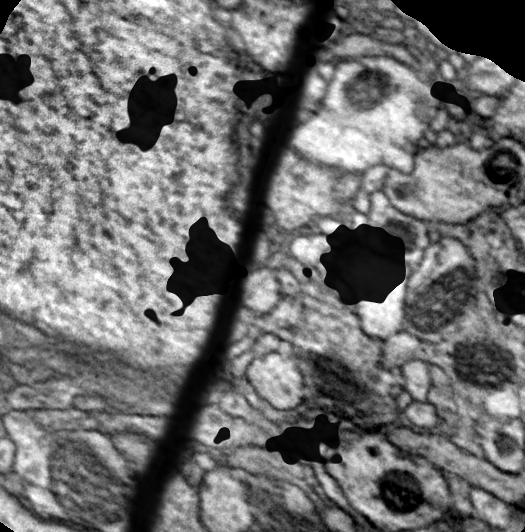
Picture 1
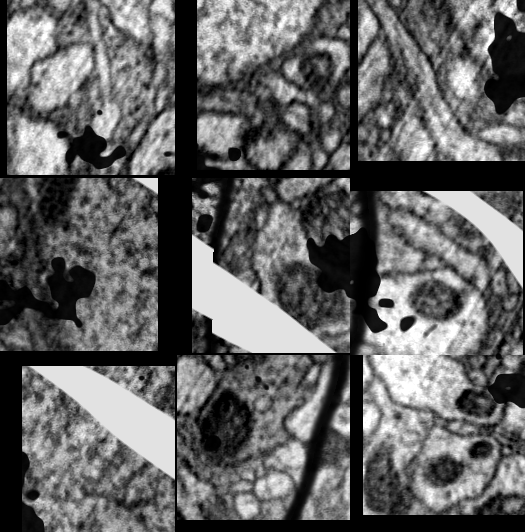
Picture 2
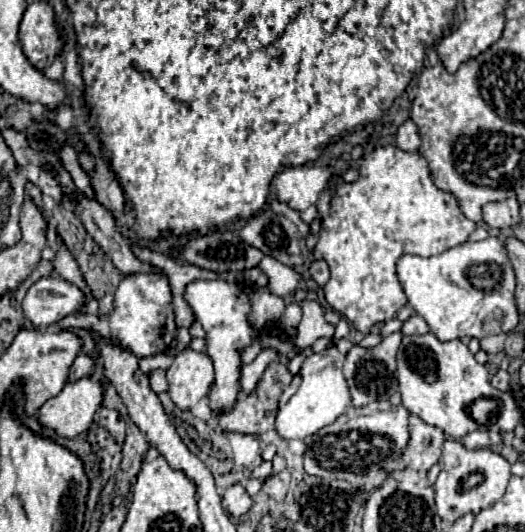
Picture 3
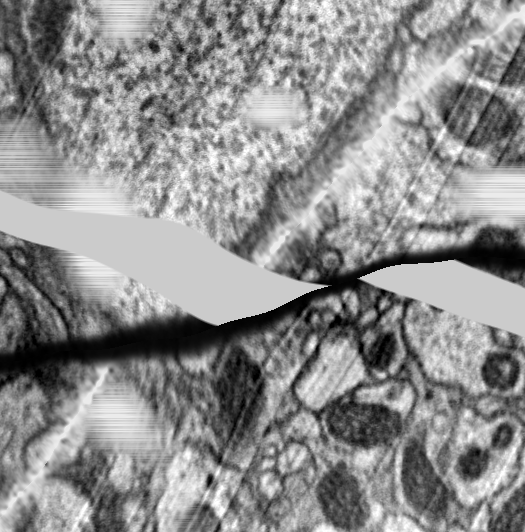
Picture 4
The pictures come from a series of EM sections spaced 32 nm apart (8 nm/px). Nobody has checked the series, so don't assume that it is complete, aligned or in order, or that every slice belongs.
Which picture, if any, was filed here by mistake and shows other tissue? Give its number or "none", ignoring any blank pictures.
none

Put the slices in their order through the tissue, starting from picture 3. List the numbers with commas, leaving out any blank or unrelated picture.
3, 1, 4, 2

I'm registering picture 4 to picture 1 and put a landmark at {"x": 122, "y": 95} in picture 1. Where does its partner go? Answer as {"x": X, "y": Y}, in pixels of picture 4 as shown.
{"x": 284, "y": 28}

